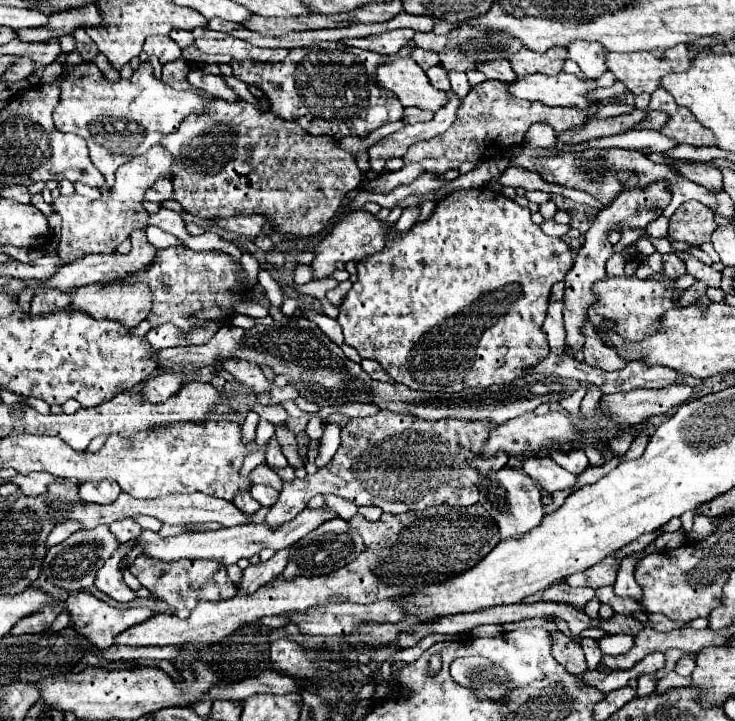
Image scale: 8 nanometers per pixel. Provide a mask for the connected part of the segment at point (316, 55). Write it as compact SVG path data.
M344 45L340 49L296 47L278 63L230 61L230 67L236 79L264 91L272 101L274 115L296 121L308 129L308 133L366 137L370 131L404 117L400 101L376 83L376 65L380 65L382 59L378 53Z

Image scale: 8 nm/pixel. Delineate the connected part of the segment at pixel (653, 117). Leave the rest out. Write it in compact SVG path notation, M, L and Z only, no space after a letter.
M650 111L650 115L644 119L644 125L638 125L638 129L660 129L668 121L668 113L664 111Z

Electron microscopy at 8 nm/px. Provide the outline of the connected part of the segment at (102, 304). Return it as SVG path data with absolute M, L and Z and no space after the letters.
M94 283L94 285L84 285L84 287L74 289L70 293L70 305L68 307L76 309L76 311L84 311L98 321L108 319L108 321L118 321L126 327L136 327L150 313L150 295L148 295L148 287L144 283L136 283L136 285Z

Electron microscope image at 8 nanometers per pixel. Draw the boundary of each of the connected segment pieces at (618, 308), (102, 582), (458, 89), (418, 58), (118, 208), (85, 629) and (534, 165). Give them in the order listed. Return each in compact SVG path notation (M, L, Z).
M604 277L600 281L594 283L592 291L596 295L596 301L588 307L588 315L590 321L594 323L596 331L600 333L600 337L604 339L604 343L608 345L606 337L600 331L600 321L604 319L612 319L618 327L618 333L622 333L622 337L626 341L642 341L644 337L652 335L654 331L658 331L658 321L662 317L662 313L666 313L672 307L680 307L672 303L672 283L666 285L662 281L640 281L638 277Z
M128 545L120 547L96 573L96 587L116 601L130 601L136 597L136 593L124 583L122 571L118 567L118 559L122 559L128 551L130 551Z
M448 71L448 79L450 79L450 85L452 85L452 91L458 93L464 99L466 93L470 91L470 85L468 85L466 75L460 73L460 71Z
M420 47L412 49L412 59L414 59L422 69L428 69L428 67L440 63L436 51L426 51L426 49L420 49Z
M158 145L148 149L144 155L132 157L116 171L116 183L112 189L108 189L108 195L102 195L102 199L86 199L80 195L64 197L52 201L52 209L62 217L62 235L58 245L58 257L62 263L72 263L86 255L98 255L98 253L114 253L116 247L130 237L134 229L146 229L150 221L150 213L144 209L144 197L146 191L156 185L160 179L174 179L172 167L176 159L172 153L168 153L166 147Z
M86 591L70 595L66 599L66 611L74 621L74 629L84 633L94 645L100 645L100 649L108 649L118 633L132 625L144 623L154 615L154 611L148 607L110 607Z
M610 147L610 149L584 149L584 151L560 153L560 155L554 155L554 157L540 155L540 151L534 155L534 151L524 149L524 151L516 153L516 157L512 159L510 165L518 165L518 167L524 167L528 171L536 171L548 183L556 183L556 185L562 185L562 187L568 187L568 189L580 189L580 191L592 195L604 207L610 205L622 191L646 189L646 187L650 187L656 181L666 181L666 187L672 193L672 201L670 201L668 209L662 211L664 217L670 217L682 203L686 203L690 199L696 199L696 201L708 205L710 209L714 209L714 201L716 201L706 187L696 185L694 181L682 177L680 173L668 169L666 165L652 163L644 153L632 151L632 149L618 149L618 147Z

